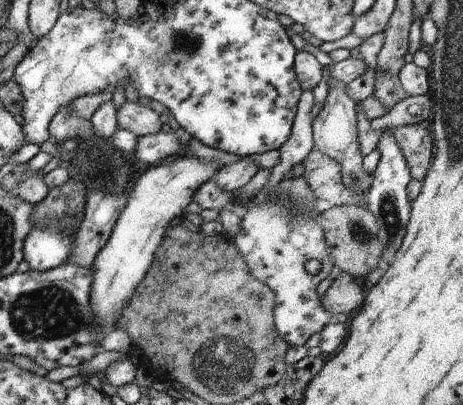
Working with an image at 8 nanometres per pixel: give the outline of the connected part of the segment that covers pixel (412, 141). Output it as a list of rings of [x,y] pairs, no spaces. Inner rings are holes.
[[[408,124],[388,130],[393,133],[408,160],[411,177],[423,181],[430,167],[429,157],[435,151],[429,126],[425,128],[422,124]]]

